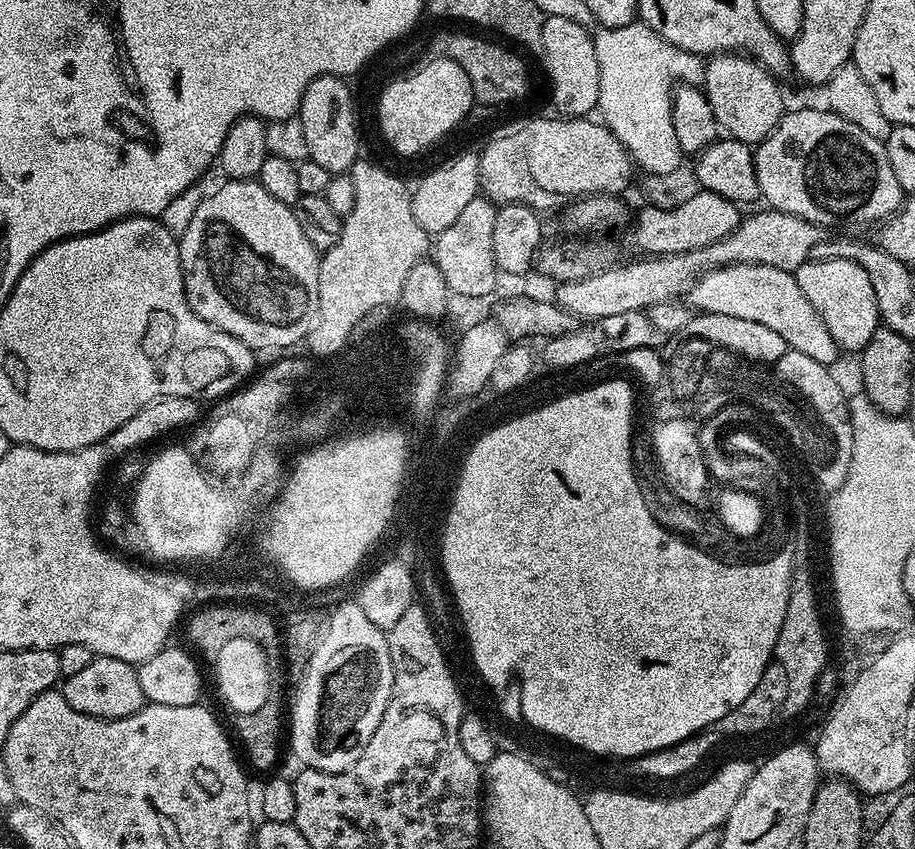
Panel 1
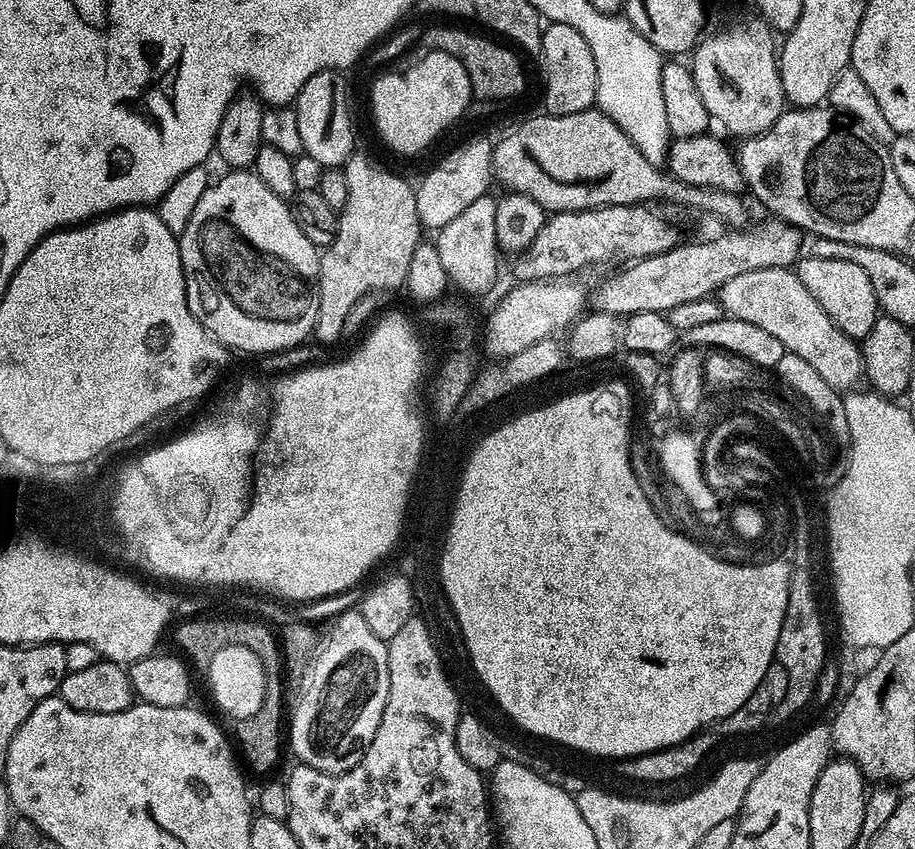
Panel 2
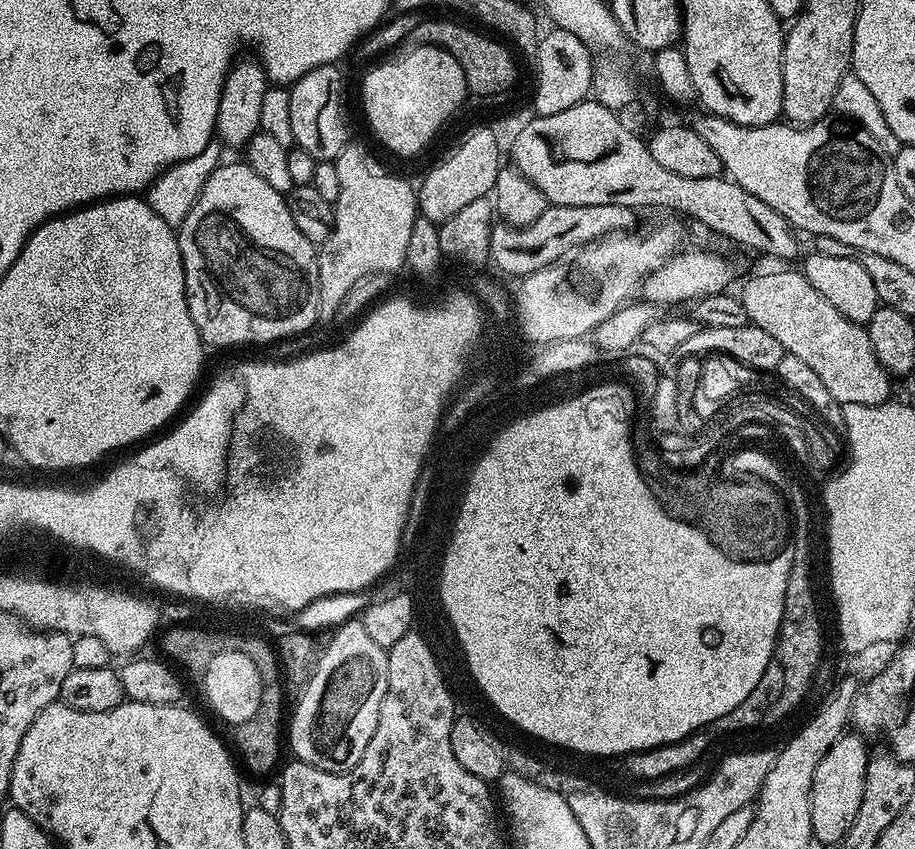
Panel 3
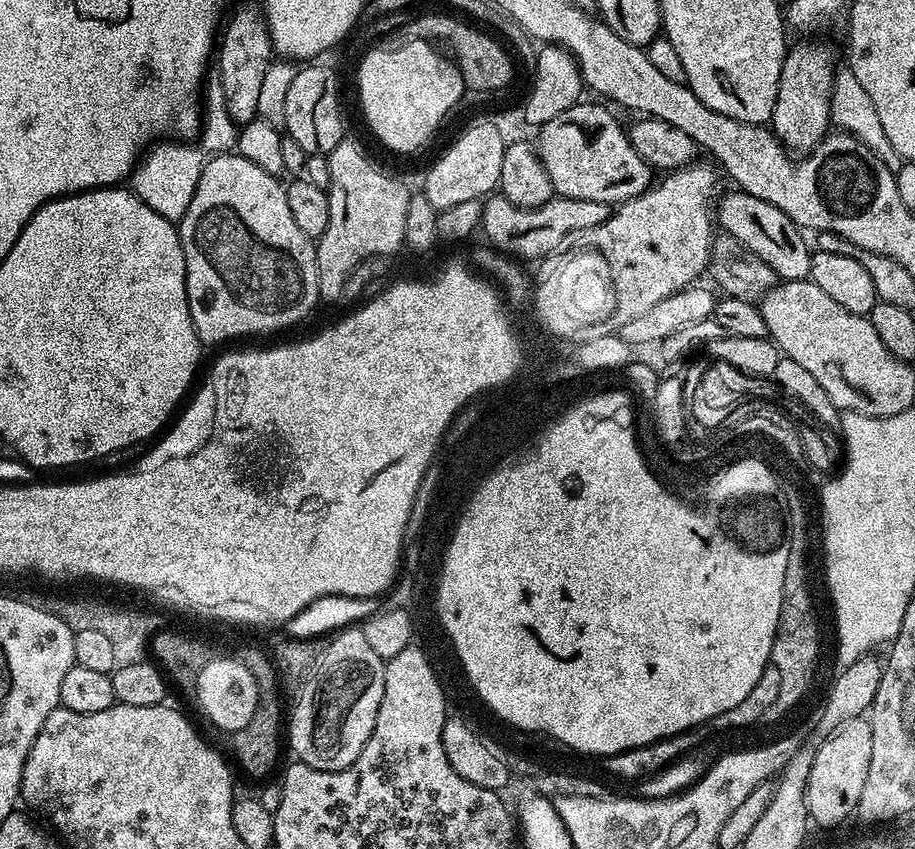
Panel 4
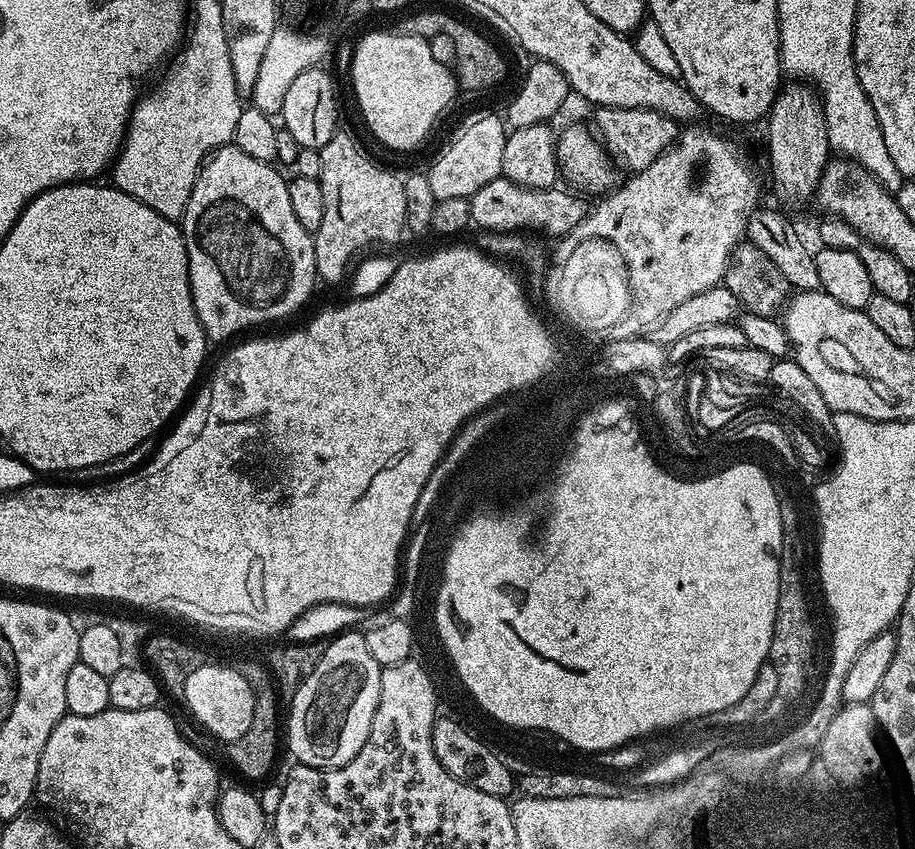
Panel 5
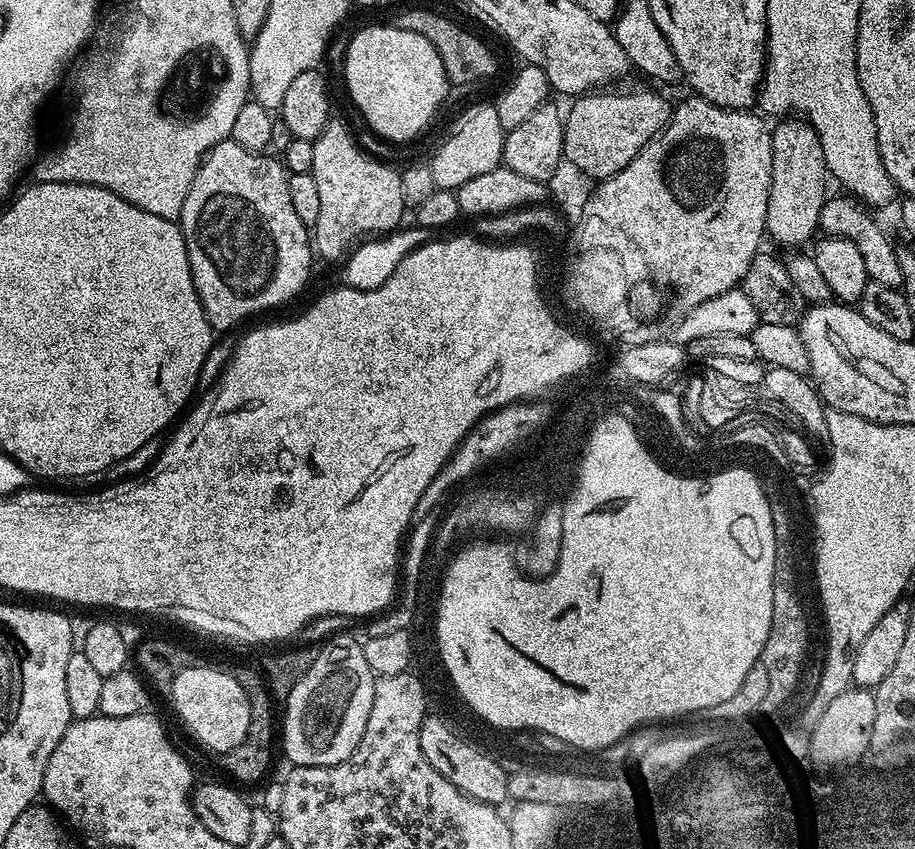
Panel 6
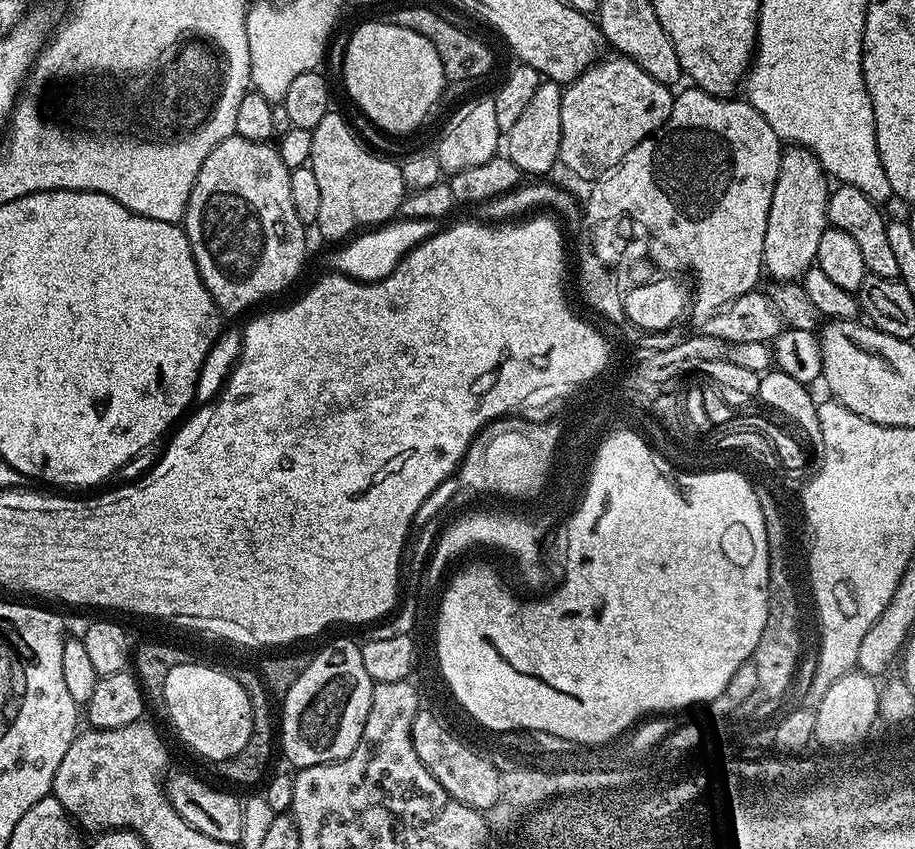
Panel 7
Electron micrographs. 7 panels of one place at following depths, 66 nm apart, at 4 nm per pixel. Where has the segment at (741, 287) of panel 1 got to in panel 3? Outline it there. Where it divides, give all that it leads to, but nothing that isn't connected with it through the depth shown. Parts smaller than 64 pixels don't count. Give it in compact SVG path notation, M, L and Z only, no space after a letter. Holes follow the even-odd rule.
M803 271L764 272L761 276L752 276L745 282L744 289L739 289L738 295L749 321L757 324L762 330L766 330L766 334L778 338L778 342L782 342L787 355L802 358L806 366L814 369L814 374L822 378L822 386L830 390L832 397L841 406L850 402L858 402L860 406L878 406L889 403L891 396L888 395L892 392L894 380L888 369L883 368L878 362L874 348L870 346L867 327L842 318L842 314L838 314L838 310L834 310L834 306L830 306L830 302L826 302L826 298L822 298L822 294L814 290L814 286L810 286Z

